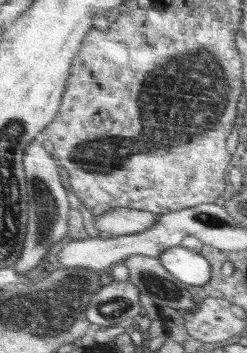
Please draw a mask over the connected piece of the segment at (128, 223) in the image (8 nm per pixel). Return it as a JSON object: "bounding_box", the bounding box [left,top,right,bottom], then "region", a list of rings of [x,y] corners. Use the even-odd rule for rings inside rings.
{"bounding_box":[94,207,158,237],"region":[[[116,207],[96,215],[94,228],[98,230],[99,237],[117,237],[145,231],[157,223],[158,217],[158,214],[144,210]]]}

